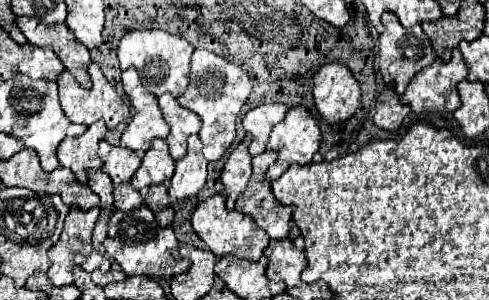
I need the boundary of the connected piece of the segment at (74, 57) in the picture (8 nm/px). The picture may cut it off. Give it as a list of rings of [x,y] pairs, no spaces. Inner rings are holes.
[[[19,16],[17,26],[31,44],[51,46],[57,52],[63,66],[75,76],[75,80],[83,88],[91,86],[89,74],[87,74],[87,66],[91,62],[89,50],[83,44],[75,42],[75,38],[71,38],[71,32],[67,30],[65,24],[43,24],[37,18]]]

